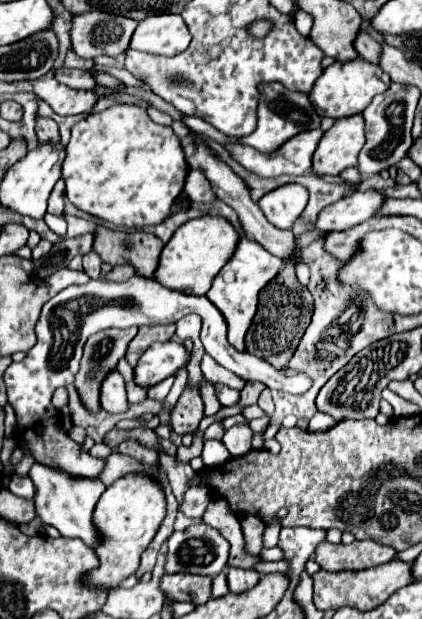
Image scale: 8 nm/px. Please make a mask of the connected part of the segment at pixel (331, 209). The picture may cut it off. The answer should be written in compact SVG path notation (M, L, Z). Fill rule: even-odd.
M373 189L355 191L353 195L347 195L341 201L335 201L335 205L327 205L319 213L315 229L321 233L349 229L349 227L373 217L373 213L379 209L381 201L383 201L383 195L379 191L373 191Z

